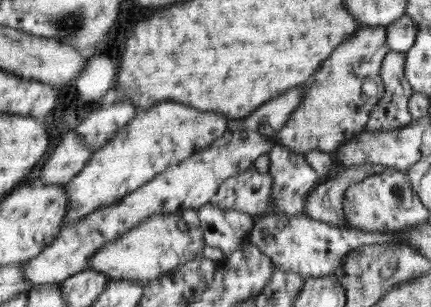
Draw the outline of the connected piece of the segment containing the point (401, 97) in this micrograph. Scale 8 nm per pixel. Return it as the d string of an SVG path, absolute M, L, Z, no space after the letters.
M389 50L382 60L380 70L384 84L383 94L370 110L362 132L396 131L406 127L413 120L408 111L408 102L414 91L404 75L404 68L405 53Z

